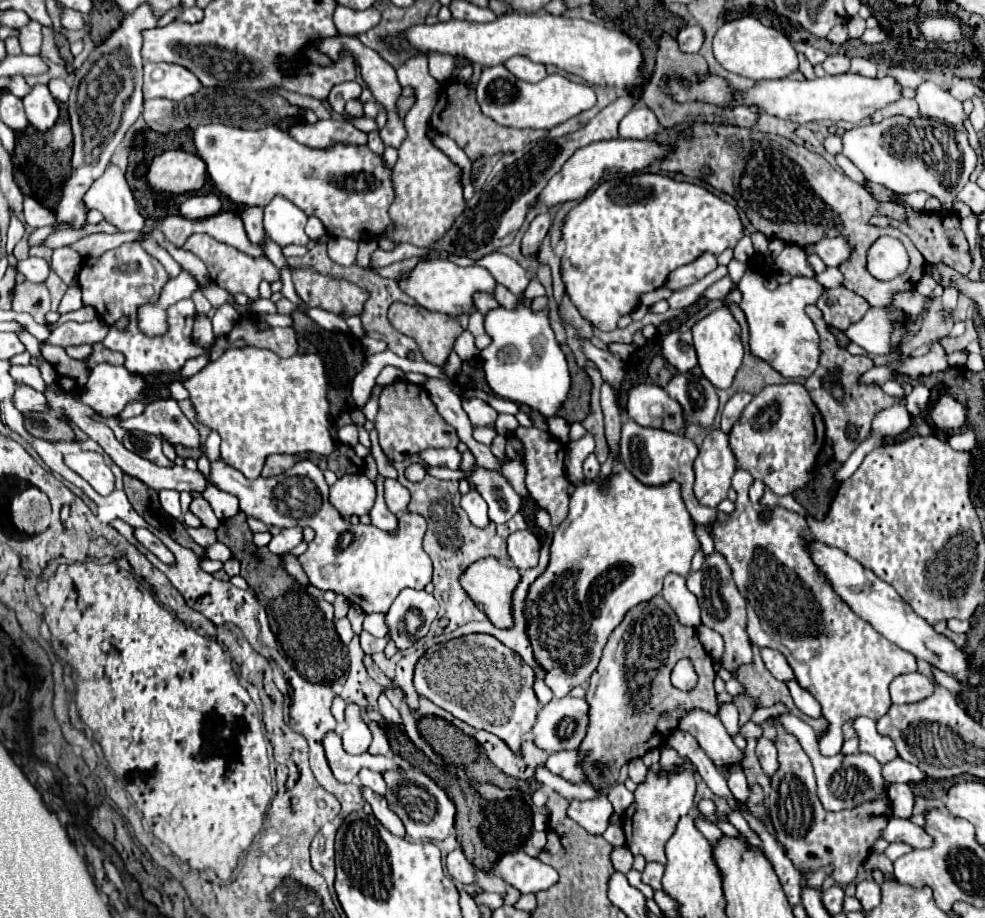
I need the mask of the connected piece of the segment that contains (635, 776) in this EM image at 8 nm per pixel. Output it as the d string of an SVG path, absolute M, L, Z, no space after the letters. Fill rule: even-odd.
M640 758L628 762L628 776L630 776L636 784L640 784L640 782L644 780L644 776L646 776L646 766L644 766L644 762L642 762Z

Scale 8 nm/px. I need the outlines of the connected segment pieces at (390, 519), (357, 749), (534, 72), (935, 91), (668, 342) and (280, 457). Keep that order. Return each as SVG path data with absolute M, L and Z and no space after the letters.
M378 475L376 481L376 502L374 502L374 508L370 510L370 518L372 518L372 524L394 534L398 530L398 518L388 510L388 506L384 504L384 477Z
M348 708L346 710L346 722L348 722L348 728L342 732L344 750L348 754L362 754L362 752L366 752L370 742L372 742L372 732L360 720L356 708Z
M514 56L504 64L518 80L524 82L540 82L546 76L546 68L542 64L530 62L526 56Z
M924 82L916 88L916 100L920 106L920 114L932 120L940 120L942 124L962 128L968 114L962 108L962 102L956 100L952 94L936 86L934 82Z
M688 330L668 332L660 342L660 356L668 364L672 364L678 372L688 372L698 364L694 344L692 344L692 334Z
M272 454L266 458L264 462L264 468L262 468L262 476L264 478L272 478L272 476L280 476L284 474L288 468L292 468L298 460L302 458L310 458L312 462L316 462L316 456L314 454L304 454L304 456L286 456L286 454Z

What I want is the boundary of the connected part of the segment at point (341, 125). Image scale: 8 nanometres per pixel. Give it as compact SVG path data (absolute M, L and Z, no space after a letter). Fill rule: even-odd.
M318 120L314 124L302 122L288 128L288 134L304 146L310 148L328 148L332 144L366 144L368 136L356 130L350 122L340 120Z

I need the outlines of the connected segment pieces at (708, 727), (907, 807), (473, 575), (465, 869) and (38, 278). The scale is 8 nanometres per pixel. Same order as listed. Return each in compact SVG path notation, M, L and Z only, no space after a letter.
M692 710L688 716L684 716L678 724L680 730L690 732L700 748L708 754L708 758L714 762L714 766L720 772L730 772L734 768L742 768L744 762L744 752L732 742L728 736L724 724L718 720L718 716L708 716L708 712Z
M892 784L888 796L892 796L892 810L896 818L910 818L914 806L914 794L908 784Z
M488 556L488 558L480 558L476 562L472 562L462 574L460 574L460 584L464 588L464 592L472 598L474 604L478 604L478 608L490 618L490 622L498 628L508 628L512 624L512 612L510 612L510 594L518 584L518 570L512 566L506 566L502 562L498 562L496 558Z
M460 848L446 856L446 870L454 880L458 880L462 884L474 882L474 866L466 860L466 856L462 854Z
M26 258L26 260L18 260L16 270L22 272L26 276L26 280L30 280L30 282L44 282L50 266L42 258Z

